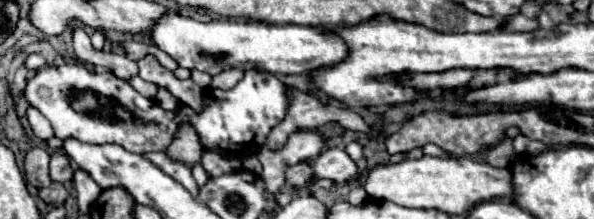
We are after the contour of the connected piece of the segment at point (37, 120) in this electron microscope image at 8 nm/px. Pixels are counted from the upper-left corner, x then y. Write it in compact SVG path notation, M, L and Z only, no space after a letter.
M28 108L28 122L32 126L32 132L40 138L40 140L50 140L54 136L50 122L36 110L36 108Z

